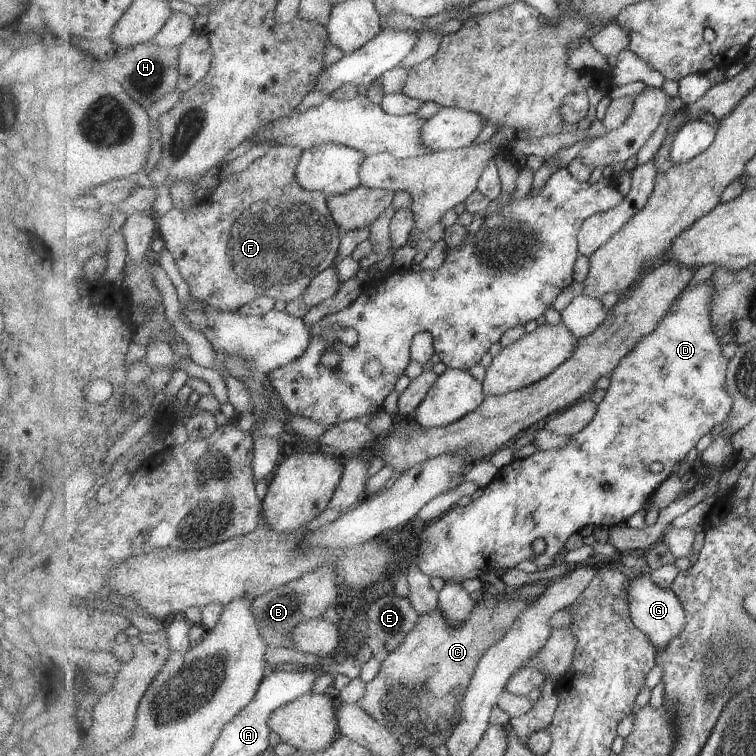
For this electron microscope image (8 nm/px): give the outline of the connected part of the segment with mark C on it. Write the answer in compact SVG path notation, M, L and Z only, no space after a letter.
M498 595L489 596L488 599L479 601L469 620L461 626L449 624L449 620L439 609L433 610L431 614L423 614L419 617L417 626L405 637L405 642L382 662L380 673L377 678L367 683L367 692L357 702L357 706L361 706L365 712L376 718L377 722L391 730L405 748L431 749L445 745L463 718L462 702L479 661L491 646L497 644L514 627L515 621L531 604L532 602L527 600L507 600Z

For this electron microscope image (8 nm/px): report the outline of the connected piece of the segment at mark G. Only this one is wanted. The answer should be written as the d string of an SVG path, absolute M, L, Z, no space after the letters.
M648 570L642 576L632 580L628 599L631 620L634 620L637 628L650 636L659 652L662 648L667 648L686 628L687 612L685 612L682 600L672 589L661 588L655 584Z

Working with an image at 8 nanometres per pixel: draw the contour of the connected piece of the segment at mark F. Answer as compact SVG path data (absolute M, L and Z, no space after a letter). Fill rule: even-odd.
M277 145L269 149L256 161L253 161L245 170L223 178L219 186L212 191L209 200L205 200L205 202L201 200L193 209L174 207L162 217L156 217L159 235L165 241L166 248L173 252L180 273L189 283L191 294L195 299L211 306L211 308L224 310L225 312L237 312L242 306L258 299L260 296L270 296L275 300L283 300L286 303L293 302L299 300L305 294L305 290L311 286L315 276L319 276L321 272L329 267L335 267L335 263L339 258L340 243L345 232L335 222L334 216L331 214L327 200L328 195L321 191L307 190L299 184L298 164L302 159L303 152L303 148L297 146Z

